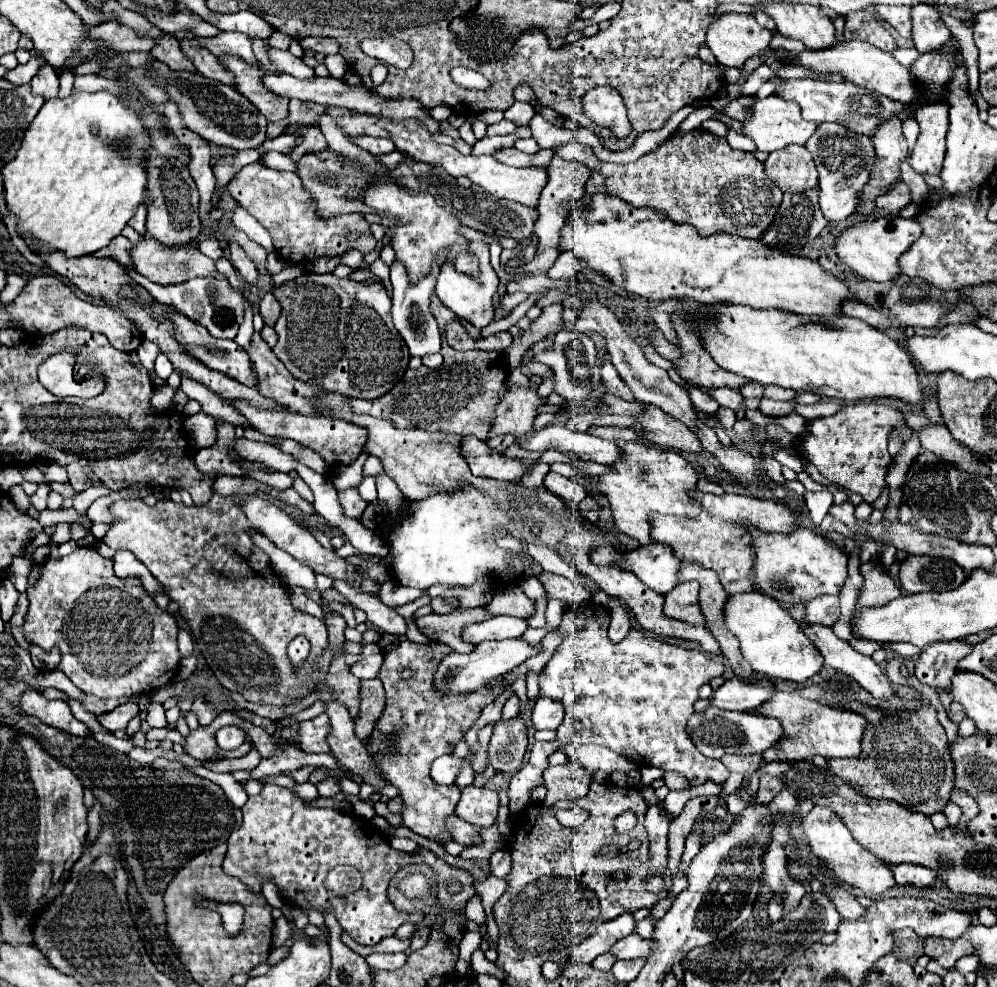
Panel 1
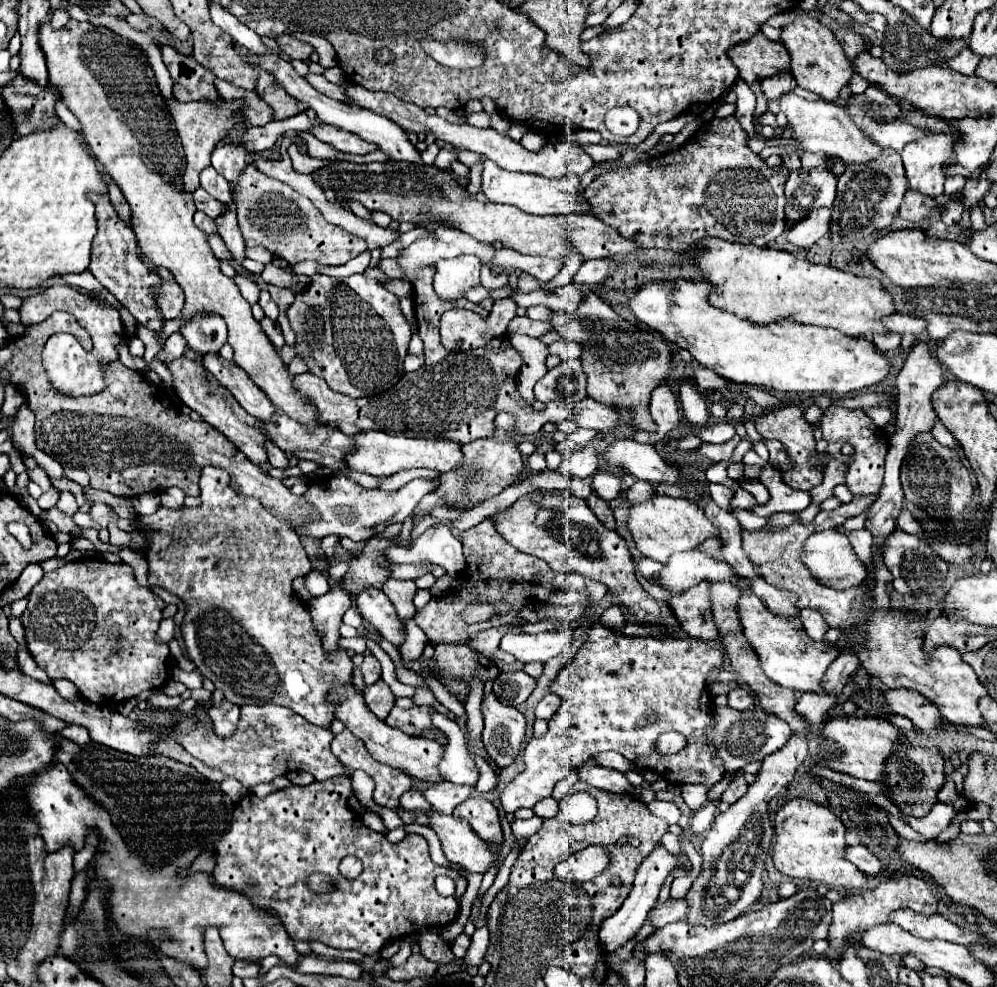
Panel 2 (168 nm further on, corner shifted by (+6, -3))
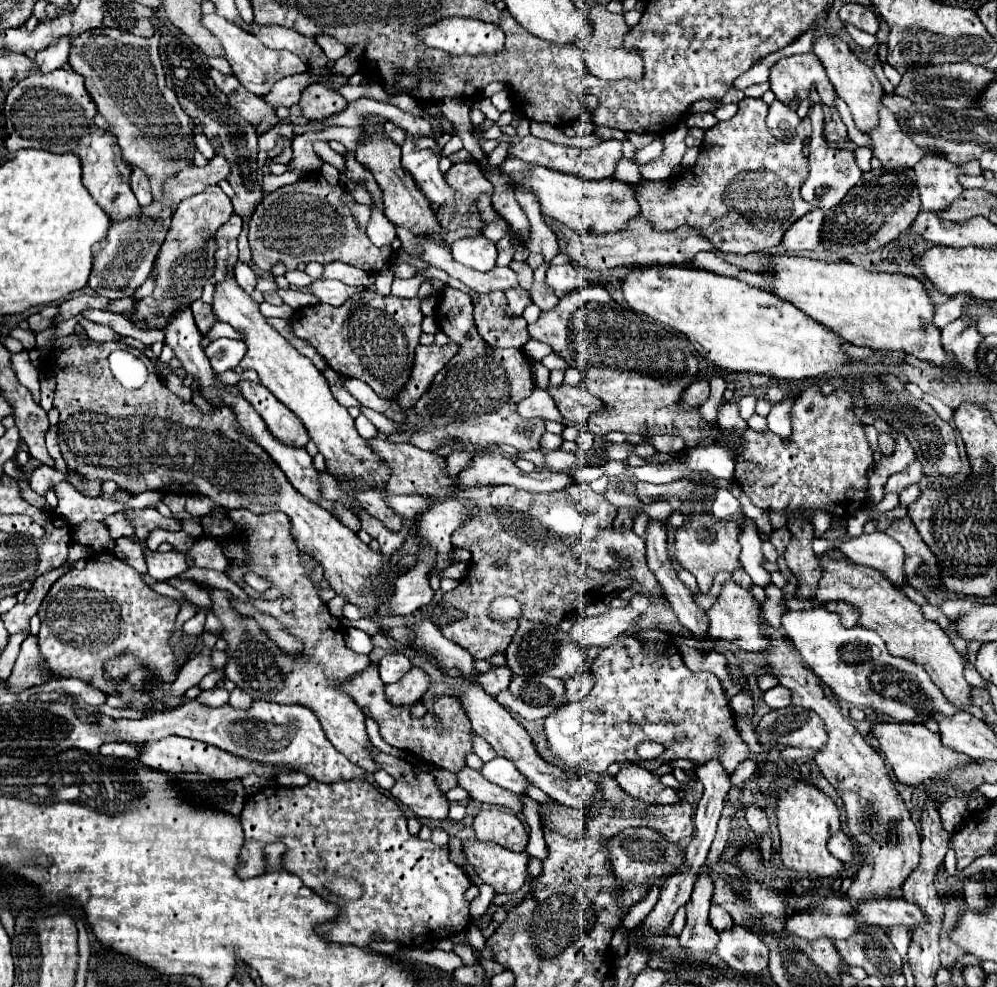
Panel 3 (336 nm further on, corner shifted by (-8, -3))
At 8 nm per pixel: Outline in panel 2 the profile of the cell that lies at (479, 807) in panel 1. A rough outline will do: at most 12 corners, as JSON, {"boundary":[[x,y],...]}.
{"boundary":[[469,797],[455,807],[487,843],[503,843],[499,813],[485,797]]}

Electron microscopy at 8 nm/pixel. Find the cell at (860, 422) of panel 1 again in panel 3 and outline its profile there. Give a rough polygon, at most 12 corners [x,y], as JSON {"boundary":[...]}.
{"boundary":[[879,433],[879,449],[883,457],[895,453],[895,441],[887,433]]}

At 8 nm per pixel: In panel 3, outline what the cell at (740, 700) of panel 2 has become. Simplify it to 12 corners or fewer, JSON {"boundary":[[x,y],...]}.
{"boundary":[[775,685],[761,693],[761,699],[771,709],[791,705],[791,693]]}

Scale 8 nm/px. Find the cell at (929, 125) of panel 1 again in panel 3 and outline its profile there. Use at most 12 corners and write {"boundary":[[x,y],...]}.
{"boundary":[[979,161],[915,163],[921,205],[941,211],[963,193],[957,175],[981,175]]}

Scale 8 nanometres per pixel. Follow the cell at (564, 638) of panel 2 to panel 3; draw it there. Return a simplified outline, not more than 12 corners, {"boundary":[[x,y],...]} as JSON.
{"boundary":[[629,607],[573,623],[569,639],[583,649],[609,645],[637,623]]}

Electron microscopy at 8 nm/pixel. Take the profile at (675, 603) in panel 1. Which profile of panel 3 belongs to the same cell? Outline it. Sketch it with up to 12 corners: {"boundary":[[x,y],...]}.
{"boundary":[[733,579],[705,611],[709,637],[763,651],[761,605]]}

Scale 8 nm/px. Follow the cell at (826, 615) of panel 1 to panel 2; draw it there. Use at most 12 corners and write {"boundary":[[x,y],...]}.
{"boundary":[[801,609],[807,635],[823,639],[829,631],[815,609]]}

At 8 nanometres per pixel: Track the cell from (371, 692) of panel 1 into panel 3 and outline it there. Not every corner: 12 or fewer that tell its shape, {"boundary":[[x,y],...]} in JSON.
{"boundary":[[413,667],[385,695],[391,705],[419,701],[429,675]]}

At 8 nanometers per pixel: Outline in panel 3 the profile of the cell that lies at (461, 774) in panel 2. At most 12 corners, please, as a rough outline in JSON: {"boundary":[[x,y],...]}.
{"boundary":[[503,757],[483,763],[479,773],[503,789],[525,793],[527,779]]}

